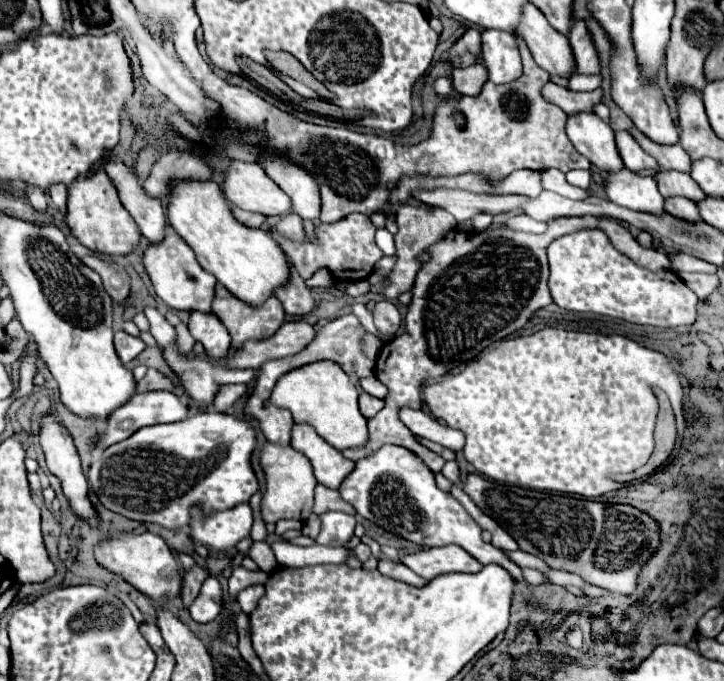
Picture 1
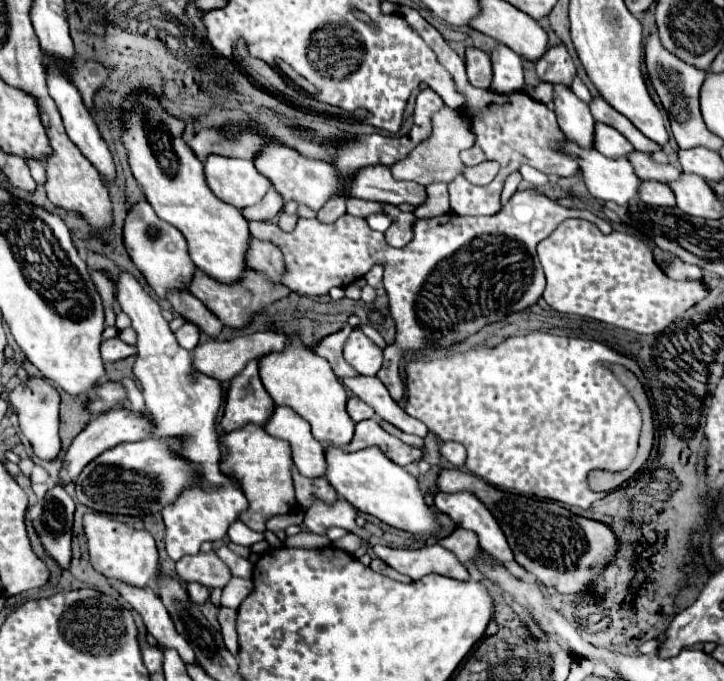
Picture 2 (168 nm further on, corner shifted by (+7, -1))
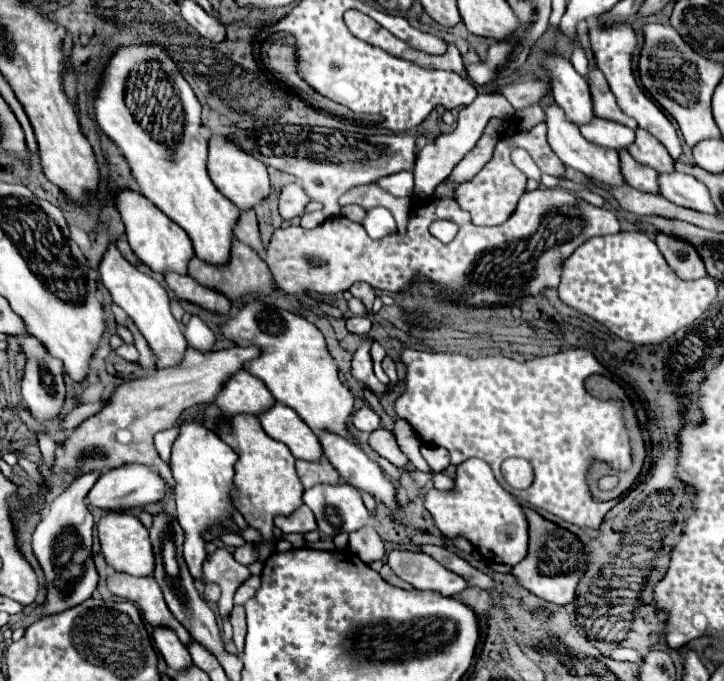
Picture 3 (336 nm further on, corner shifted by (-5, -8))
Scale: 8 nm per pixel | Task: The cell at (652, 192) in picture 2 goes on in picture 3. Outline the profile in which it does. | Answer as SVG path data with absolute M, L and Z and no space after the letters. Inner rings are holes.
M620 151L620 161L622 161L622 173L624 179L628 181L630 187L642 191L642 193L660 193L658 187L658 173L654 169L638 165L628 151Z

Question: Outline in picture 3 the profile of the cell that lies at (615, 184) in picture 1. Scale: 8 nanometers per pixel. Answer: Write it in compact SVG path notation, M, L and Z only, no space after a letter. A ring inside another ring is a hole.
M558 105L546 107L544 113L546 113L546 121L544 123L548 125L548 143L550 143L552 151L558 155L558 159L566 167L572 167L572 169L584 173L594 183L604 185L604 187L620 187L620 185L626 185L624 175L622 175L622 169L620 169L620 157L618 157L618 153L612 153L612 149L596 147L588 139L584 139L582 133L578 131L578 127L564 117L564 111Z

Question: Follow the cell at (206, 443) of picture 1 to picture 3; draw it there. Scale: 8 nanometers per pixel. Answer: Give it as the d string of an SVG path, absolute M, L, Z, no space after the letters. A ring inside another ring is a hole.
M128 463L102 473L96 485L88 493L88 503L92 507L100 507L106 511L130 511L146 507L150 503L158 503L162 501L164 495L166 495L166 481L160 477L158 471L152 471L148 465Z

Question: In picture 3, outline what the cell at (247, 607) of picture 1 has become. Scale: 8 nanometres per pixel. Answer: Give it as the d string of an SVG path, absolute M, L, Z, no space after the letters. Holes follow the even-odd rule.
M250 577L248 581L244 581L244 585L240 585L240 589L234 595L234 605L244 605L250 597L254 597L260 589L260 583L260 577Z

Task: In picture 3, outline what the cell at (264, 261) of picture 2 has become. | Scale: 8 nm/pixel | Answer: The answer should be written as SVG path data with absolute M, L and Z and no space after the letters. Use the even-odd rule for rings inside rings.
M250 209L250 211L242 211L242 217L234 229L236 233L236 239L246 243L248 247L252 247L256 253L266 253L266 247L260 239L260 227L258 227L258 219L256 219L256 213Z

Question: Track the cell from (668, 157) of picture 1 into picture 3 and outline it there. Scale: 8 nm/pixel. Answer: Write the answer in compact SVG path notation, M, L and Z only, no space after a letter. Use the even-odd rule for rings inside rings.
M590 65L590 91L592 91L592 101L594 101L594 113L596 117L604 117L608 121L616 121L620 125L630 127L636 131L636 121L628 117L616 103L616 97L610 93L610 87L604 79L604 75Z

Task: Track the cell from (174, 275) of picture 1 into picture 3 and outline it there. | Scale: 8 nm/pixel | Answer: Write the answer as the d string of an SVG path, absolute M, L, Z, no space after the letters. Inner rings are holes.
M130 189L120 191L116 205L118 205L118 211L120 211L124 225L126 225L128 243L142 263L146 263L156 273L174 271L174 273L180 273L180 275L188 275L188 261L194 257L194 247L190 243L188 233L180 225L170 221L146 197L142 197L142 195L138 195Z

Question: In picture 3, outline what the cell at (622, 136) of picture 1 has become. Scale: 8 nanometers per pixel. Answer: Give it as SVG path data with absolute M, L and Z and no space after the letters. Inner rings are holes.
M598 117L592 123L582 125L580 133L588 141L594 141L594 145L600 145L604 149L614 149L614 151L628 149L628 145L632 145L632 141L634 141L632 129L628 129L620 123L614 123L614 121L598 119Z

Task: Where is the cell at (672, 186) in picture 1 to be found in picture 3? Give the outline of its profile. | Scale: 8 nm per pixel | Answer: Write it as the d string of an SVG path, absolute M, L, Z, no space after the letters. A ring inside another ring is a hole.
M640 127L636 131L636 141L628 147L628 153L640 165L648 165L650 169L656 169L658 173L674 171L674 159L668 155L664 145L660 145L648 131L644 131Z

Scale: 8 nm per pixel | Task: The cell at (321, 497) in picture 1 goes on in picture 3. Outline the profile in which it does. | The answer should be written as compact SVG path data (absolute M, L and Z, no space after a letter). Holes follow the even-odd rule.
M296 461L296 473L300 477L300 483L304 489L310 489L312 485L338 485L340 483L340 475L336 473L336 469L326 461L318 461L318 463L308 463L308 461Z

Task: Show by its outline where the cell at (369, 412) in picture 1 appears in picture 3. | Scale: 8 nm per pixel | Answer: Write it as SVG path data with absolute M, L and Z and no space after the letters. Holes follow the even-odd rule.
M362 407L358 409L354 415L352 415L352 425L358 429L358 431L364 431L364 433L372 433L376 429L380 429L380 417L370 409L370 407Z

